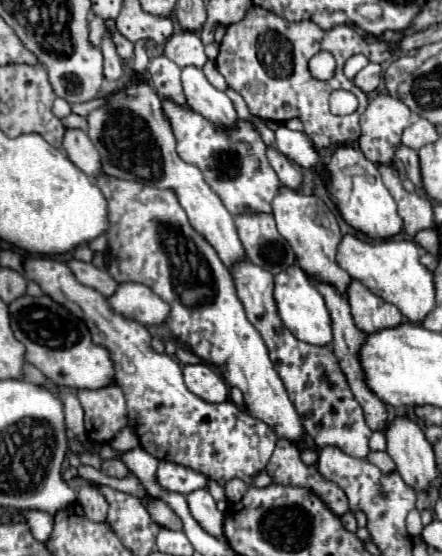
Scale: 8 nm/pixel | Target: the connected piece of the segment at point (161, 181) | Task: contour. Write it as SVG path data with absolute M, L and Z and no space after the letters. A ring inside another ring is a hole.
M128 72L118 80L118 88L112 94L104 94L104 104L88 114L88 136L100 152L104 174L174 190L180 206L188 214L192 228L214 246L220 260L228 268L244 258L242 242L234 226L234 216L224 208L218 194L208 186L200 168L184 162L176 154L176 138L170 120L162 110L162 100L156 90L146 84L144 76Z

